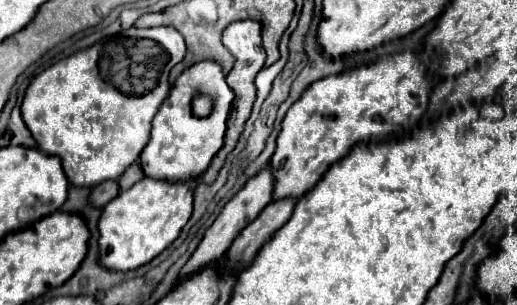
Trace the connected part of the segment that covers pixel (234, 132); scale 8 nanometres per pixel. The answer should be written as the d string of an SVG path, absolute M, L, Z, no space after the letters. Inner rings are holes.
M246 19L246 21L230 23L230 25L224 29L224 33L222 33L222 43L224 43L226 49L236 57L236 63L234 63L232 71L230 71L228 77L226 77L226 83L228 83L228 87L234 91L236 99L234 99L234 103L232 103L232 115L230 115L230 119L228 119L228 135L226 135L226 139L224 139L224 147L216 153L216 159L212 159L212 163L210 163L210 167L204 171L204 175L200 175L200 181L202 181L202 183L214 183L214 179L216 179L220 167L222 167L224 161L226 161L226 155L236 147L236 141L238 141L238 137L240 137L242 131L244 131L244 123L246 123L246 119L250 117L252 103L254 103L254 99L256 99L254 77L256 77L256 73L264 67L264 61L266 61L266 53L264 53L264 49L262 49L262 39L260 39L260 29L262 29L262 25L260 25L256 19Z

